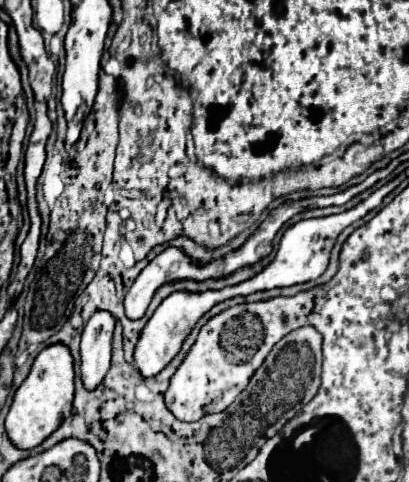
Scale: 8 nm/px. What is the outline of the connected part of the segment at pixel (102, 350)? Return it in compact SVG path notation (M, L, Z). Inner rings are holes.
M96 311L82 333L82 383L86 389L96 389L110 369L114 317L108 311Z

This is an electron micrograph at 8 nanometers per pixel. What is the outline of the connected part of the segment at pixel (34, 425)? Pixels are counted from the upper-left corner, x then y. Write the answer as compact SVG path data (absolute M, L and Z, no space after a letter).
M62 343L50 345L38 353L30 375L14 393L14 401L6 415L6 433L18 449L34 449L42 445L68 413L72 413L74 399L74 365L70 349Z

